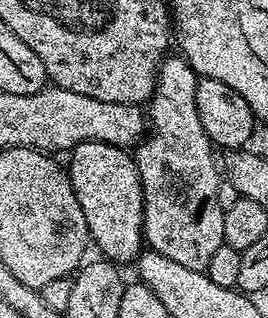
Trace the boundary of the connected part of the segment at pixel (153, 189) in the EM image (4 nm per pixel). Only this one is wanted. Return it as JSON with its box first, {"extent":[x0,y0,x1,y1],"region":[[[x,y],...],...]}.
{"extent":[134,55,225,273],"region":[[[183,55],[172,56],[165,56],[161,63],[156,86],[146,105],[146,121],[150,132],[134,149],[144,196],[144,239],[151,252],[166,255],[166,259],[174,259],[174,263],[182,263],[182,267],[202,273],[207,270],[214,251],[224,244],[222,219],[225,209],[218,203],[222,169],[218,164],[217,150],[202,127],[202,119],[198,119],[197,75]]]}

